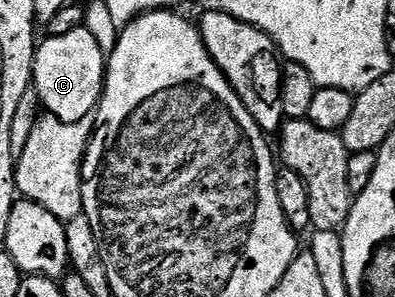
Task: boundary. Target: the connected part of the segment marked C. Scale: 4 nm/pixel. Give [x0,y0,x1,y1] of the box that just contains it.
[33,28,107,124]

